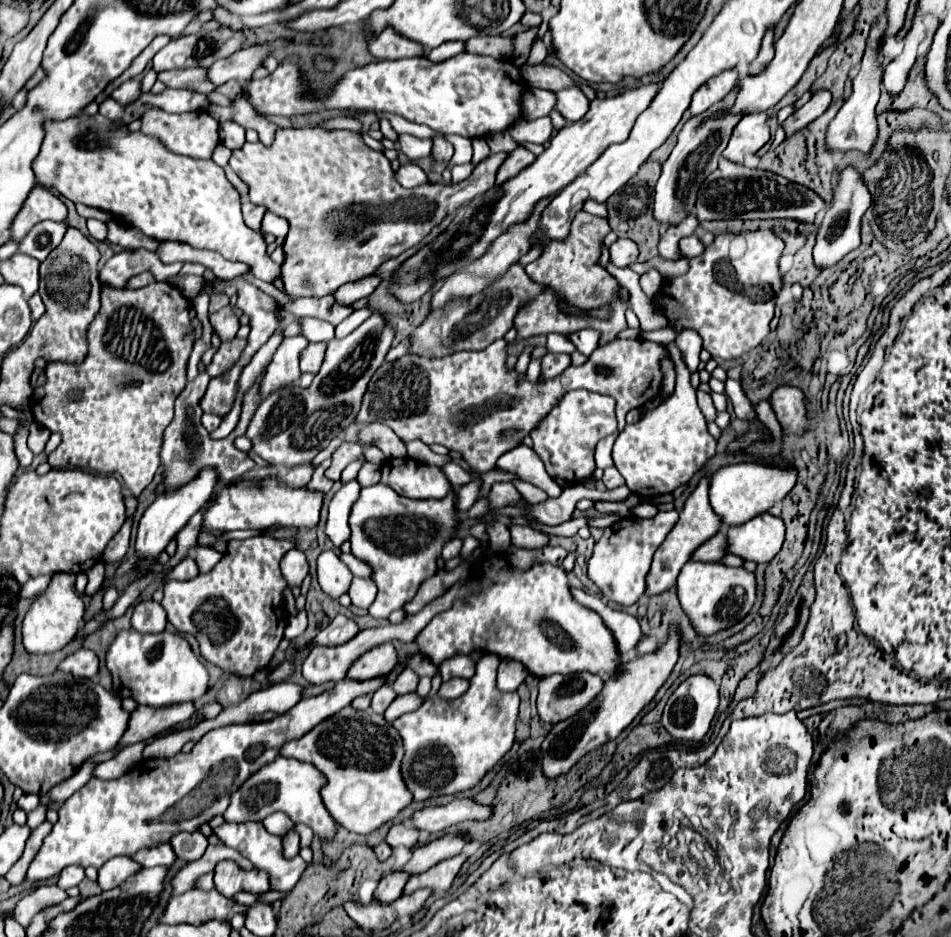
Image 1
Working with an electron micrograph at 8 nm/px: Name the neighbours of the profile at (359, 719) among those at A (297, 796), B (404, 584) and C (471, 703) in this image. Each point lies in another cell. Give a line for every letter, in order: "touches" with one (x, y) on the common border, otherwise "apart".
A: touches (321, 785)
B: apart
C: touches (400, 762)

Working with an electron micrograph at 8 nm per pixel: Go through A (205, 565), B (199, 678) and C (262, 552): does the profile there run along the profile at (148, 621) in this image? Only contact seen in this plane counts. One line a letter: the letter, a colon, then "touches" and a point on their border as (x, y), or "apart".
A: apart
B: touches (146, 633)
C: touches (164, 611)

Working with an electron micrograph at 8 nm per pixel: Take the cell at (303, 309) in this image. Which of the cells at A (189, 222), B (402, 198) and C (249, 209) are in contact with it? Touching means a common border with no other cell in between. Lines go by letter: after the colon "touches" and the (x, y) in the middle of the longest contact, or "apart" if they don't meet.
A: touches (259, 278)
B: touches (306, 296)
C: apart

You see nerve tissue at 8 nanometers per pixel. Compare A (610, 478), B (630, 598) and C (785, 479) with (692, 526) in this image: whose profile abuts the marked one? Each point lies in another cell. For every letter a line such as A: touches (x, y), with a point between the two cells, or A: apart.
A: apart
B: touches (655, 551)
C: touches (712, 506)

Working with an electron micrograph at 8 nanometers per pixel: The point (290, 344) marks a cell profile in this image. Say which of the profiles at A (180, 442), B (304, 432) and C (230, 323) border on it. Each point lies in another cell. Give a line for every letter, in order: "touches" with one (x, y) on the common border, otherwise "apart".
A: touches (259, 388)
B: touches (279, 388)
C: apart

